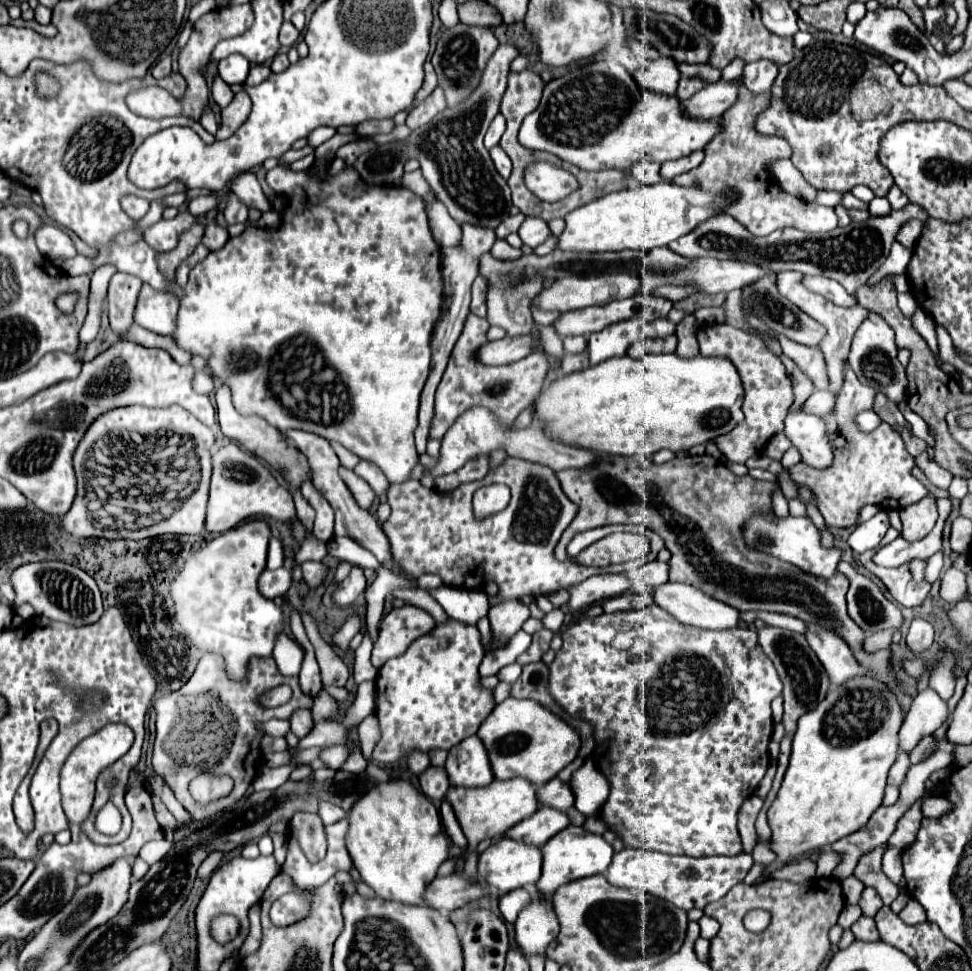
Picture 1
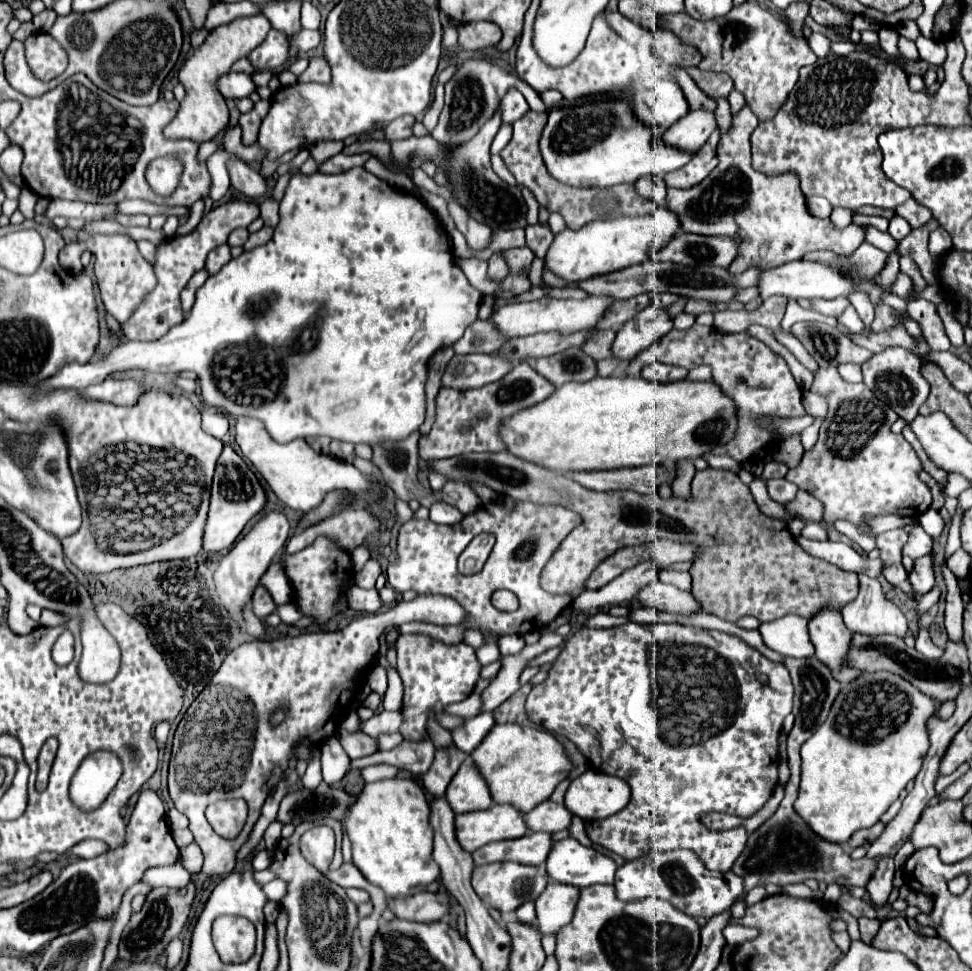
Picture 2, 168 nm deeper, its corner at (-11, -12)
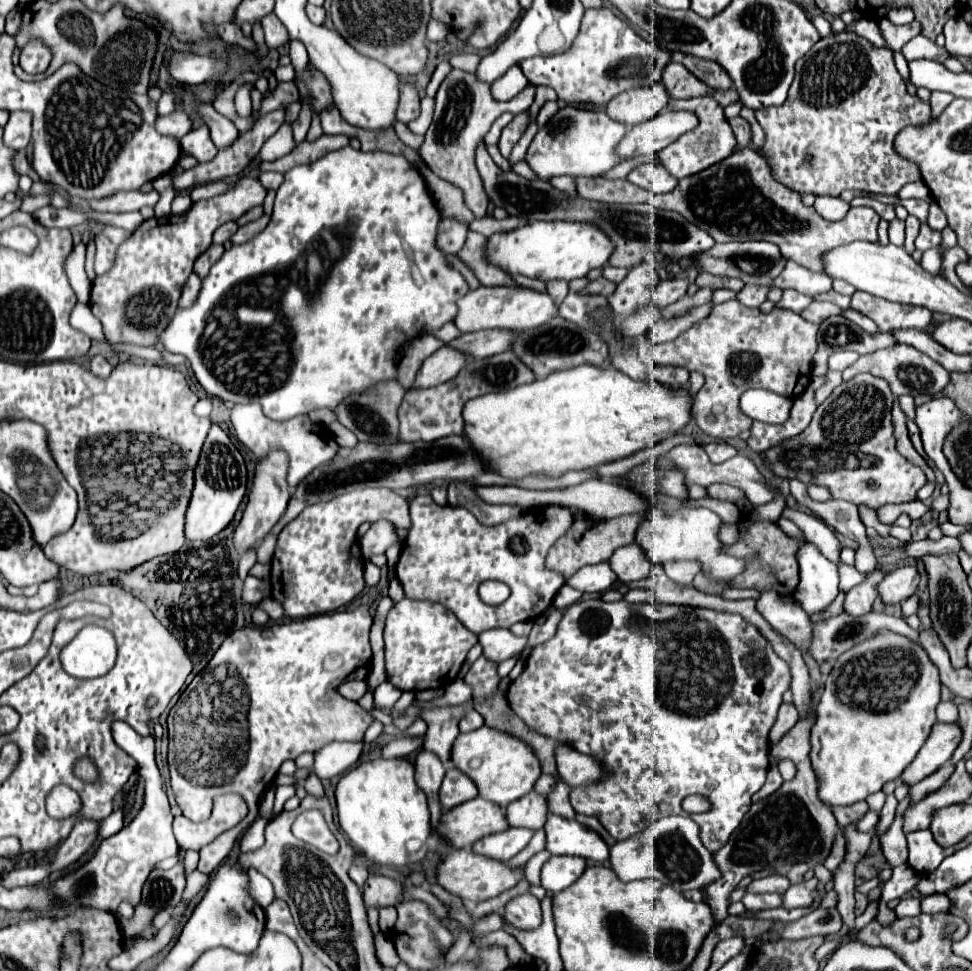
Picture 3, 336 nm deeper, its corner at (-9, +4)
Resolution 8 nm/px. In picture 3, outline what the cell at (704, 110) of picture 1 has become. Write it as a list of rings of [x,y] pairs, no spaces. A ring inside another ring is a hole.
[[[665,110],[653,116],[653,120],[633,126],[625,134],[625,140],[621,140],[617,152],[621,152],[625,158],[653,156],[693,128],[697,128],[695,112]]]

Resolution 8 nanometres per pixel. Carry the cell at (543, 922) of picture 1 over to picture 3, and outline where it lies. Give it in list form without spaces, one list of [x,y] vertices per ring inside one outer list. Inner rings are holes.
[[[551,856],[541,868],[541,886],[551,892],[563,892],[583,874],[587,862],[577,856]]]

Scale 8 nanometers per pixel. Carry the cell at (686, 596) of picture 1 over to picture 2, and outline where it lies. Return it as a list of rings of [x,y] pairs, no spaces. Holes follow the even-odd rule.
[[[653,580],[651,584],[643,586],[635,596],[643,606],[659,608],[665,612],[679,612],[679,614],[691,614],[699,610],[697,600],[691,592],[683,592],[677,586],[663,584],[661,580]]]

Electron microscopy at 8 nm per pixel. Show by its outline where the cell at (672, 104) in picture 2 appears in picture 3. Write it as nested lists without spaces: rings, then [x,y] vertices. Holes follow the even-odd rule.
[[[651,84],[645,88],[641,86],[621,92],[607,104],[605,112],[609,112],[609,116],[621,120],[627,126],[635,126],[651,120],[655,114],[665,110],[669,100],[671,96],[663,84]]]

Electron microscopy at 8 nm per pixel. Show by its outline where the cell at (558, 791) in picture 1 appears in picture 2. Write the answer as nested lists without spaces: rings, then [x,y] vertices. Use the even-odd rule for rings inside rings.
[[[551,800],[541,802],[539,806],[535,806],[535,810],[525,814],[529,832],[551,832],[551,834],[567,830],[571,818],[573,814],[567,808],[563,808],[563,804],[555,804]]]

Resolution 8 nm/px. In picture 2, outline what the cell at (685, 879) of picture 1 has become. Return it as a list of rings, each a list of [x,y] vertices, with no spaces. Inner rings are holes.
[[[677,848],[667,852],[649,852],[647,856],[639,856],[619,866],[615,874],[615,890],[617,898],[623,902],[659,896],[693,918],[711,918],[729,908],[743,894],[743,878],[733,872],[707,870],[695,852]]]

